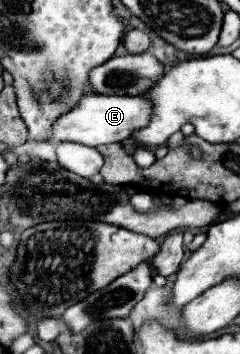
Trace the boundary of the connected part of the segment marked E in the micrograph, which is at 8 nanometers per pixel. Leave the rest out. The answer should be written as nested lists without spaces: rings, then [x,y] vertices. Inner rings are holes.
[[[86,94],[78,108],[66,112],[66,116],[58,118],[54,124],[54,136],[50,142],[70,140],[86,146],[102,146],[112,142],[122,142],[130,138],[132,132],[144,128],[152,116],[152,102],[146,96],[114,96],[114,94]]]

